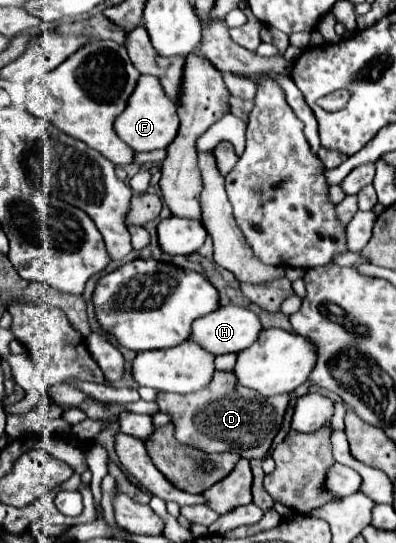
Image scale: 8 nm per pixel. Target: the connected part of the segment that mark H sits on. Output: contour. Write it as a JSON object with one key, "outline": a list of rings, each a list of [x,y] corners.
{"outline":[[[227,305],[197,319],[191,339],[215,355],[239,353],[255,343],[261,329],[261,321],[253,311],[239,305]]]}

